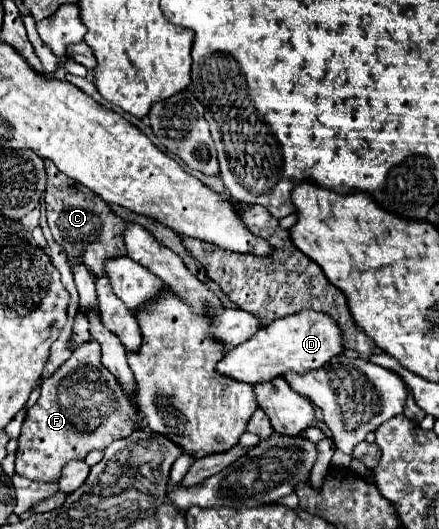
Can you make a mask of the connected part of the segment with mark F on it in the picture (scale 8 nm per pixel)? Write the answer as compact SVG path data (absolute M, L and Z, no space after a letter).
M88 341L78 345L72 357L50 377L42 383L38 403L28 411L22 433L18 437L18 451L16 451L16 473L32 479L32 481L48 481L56 483L60 479L62 467L72 459L84 459L92 449L104 451L112 441L128 437L132 433L132 405L128 405L128 397L116 381L104 381L104 367L100 363L100 345L96 341Z

